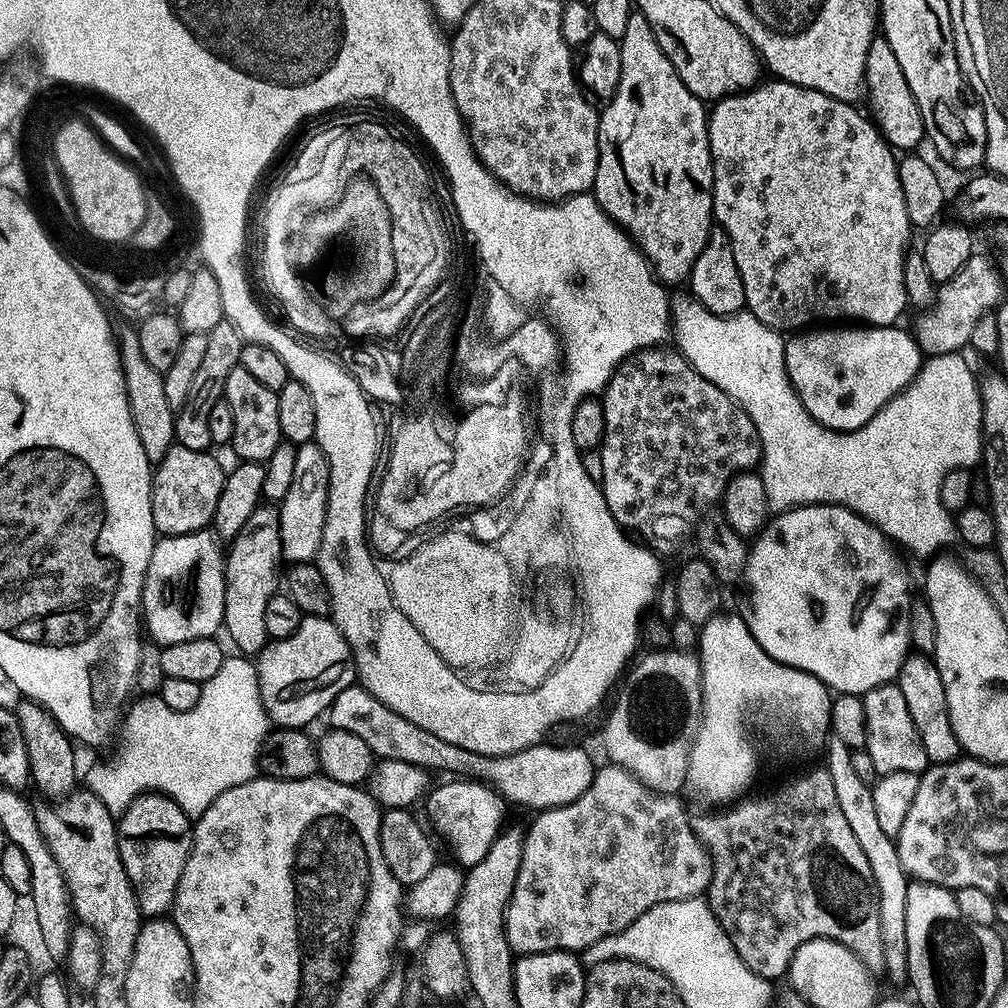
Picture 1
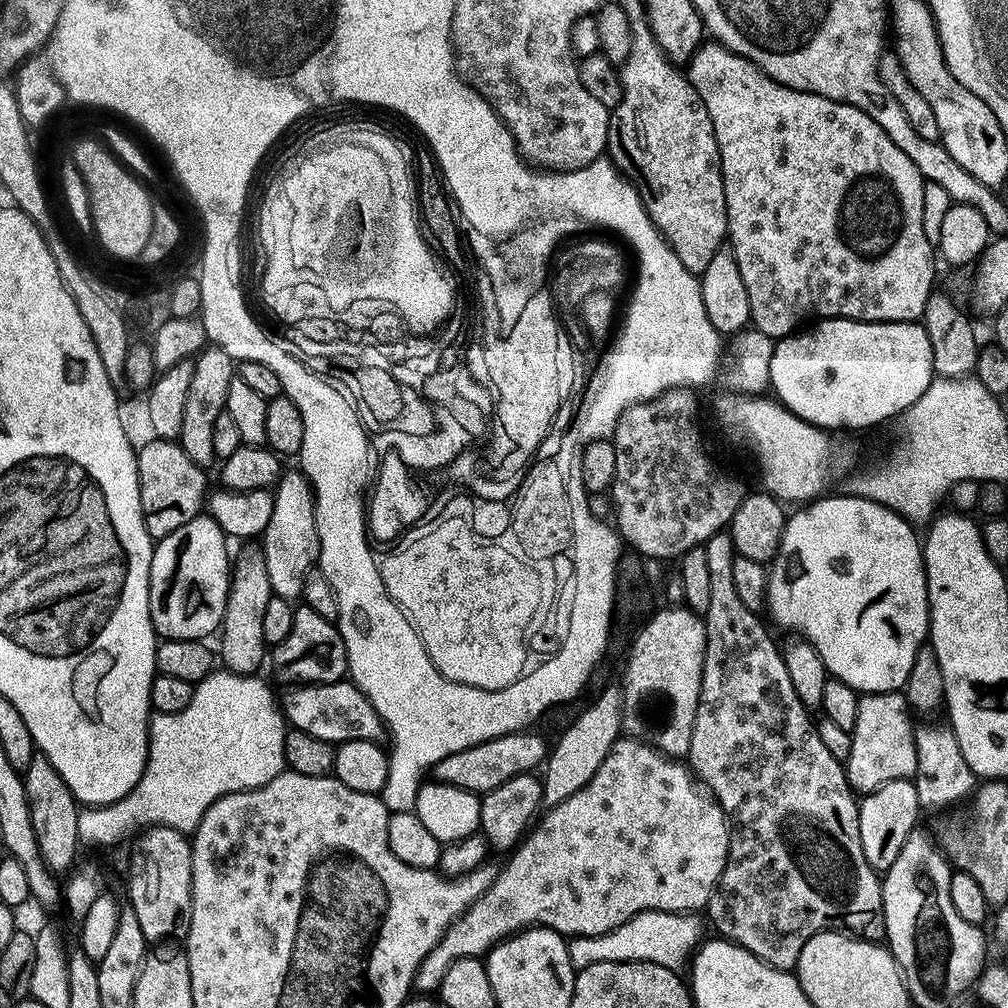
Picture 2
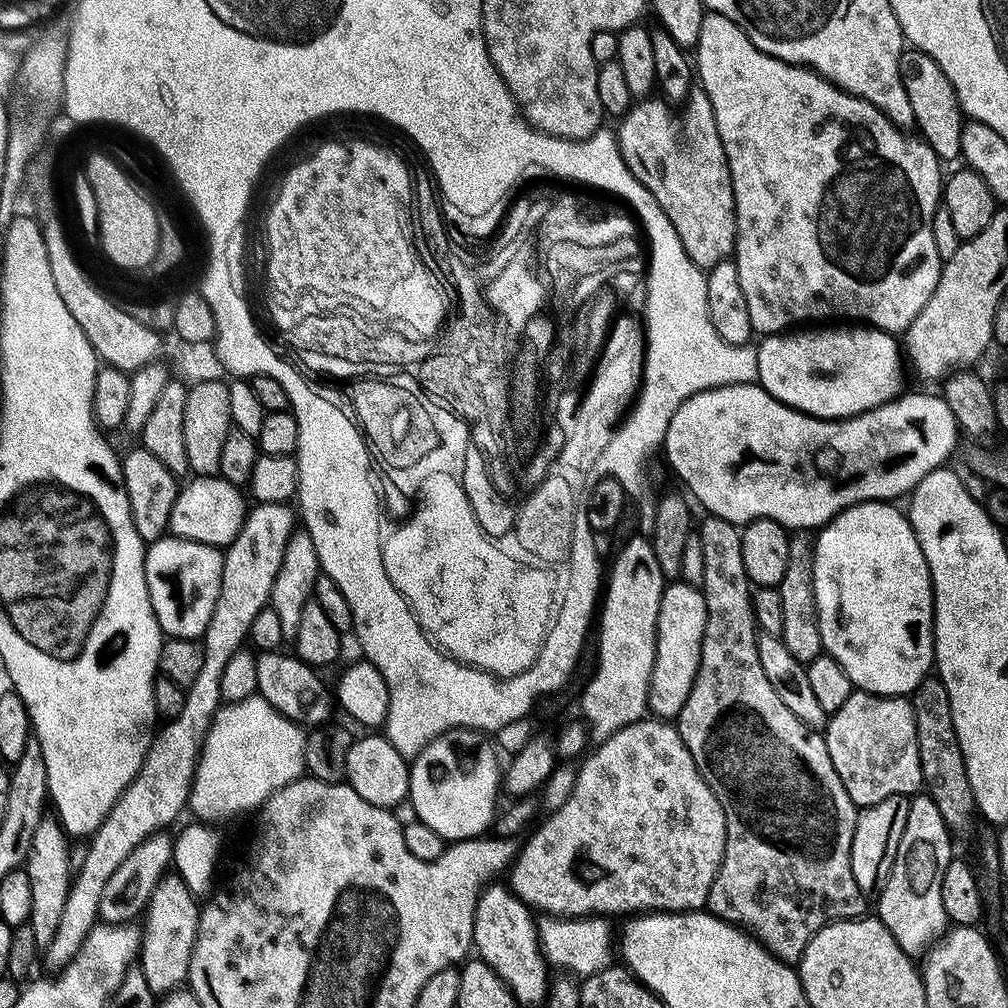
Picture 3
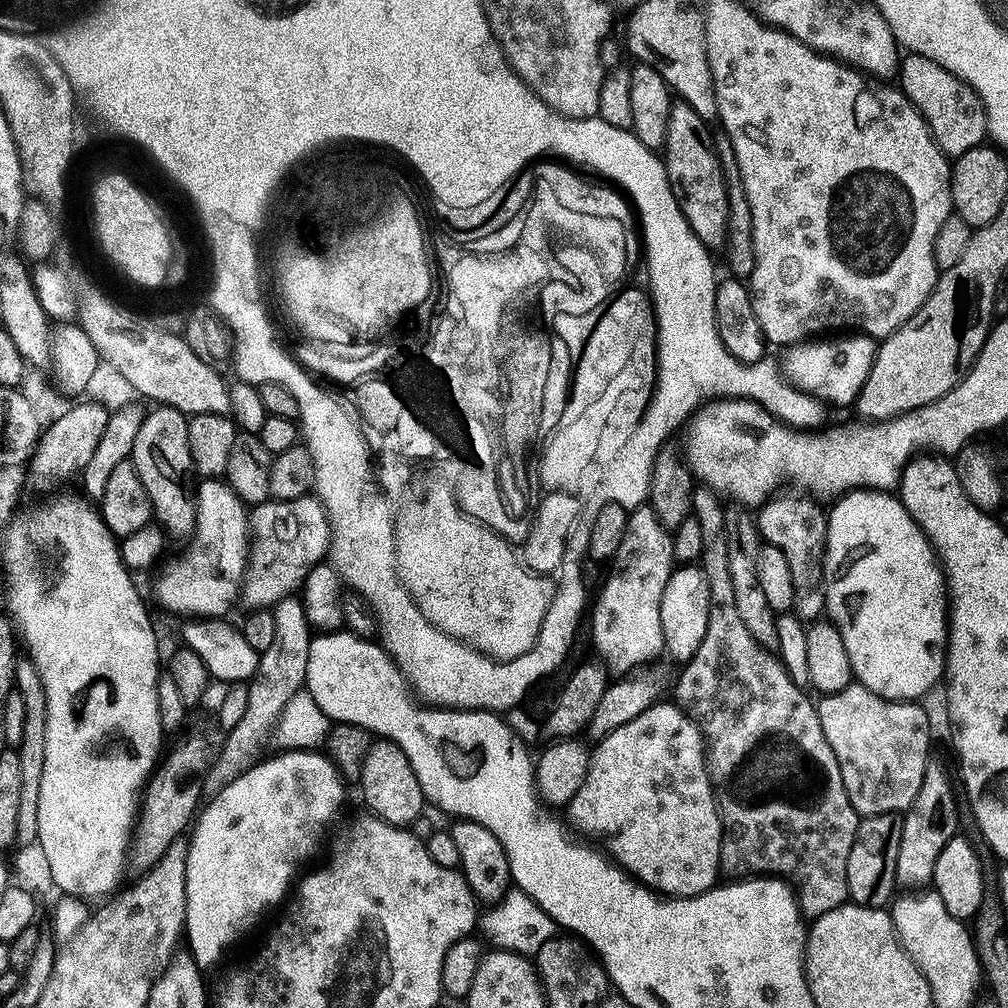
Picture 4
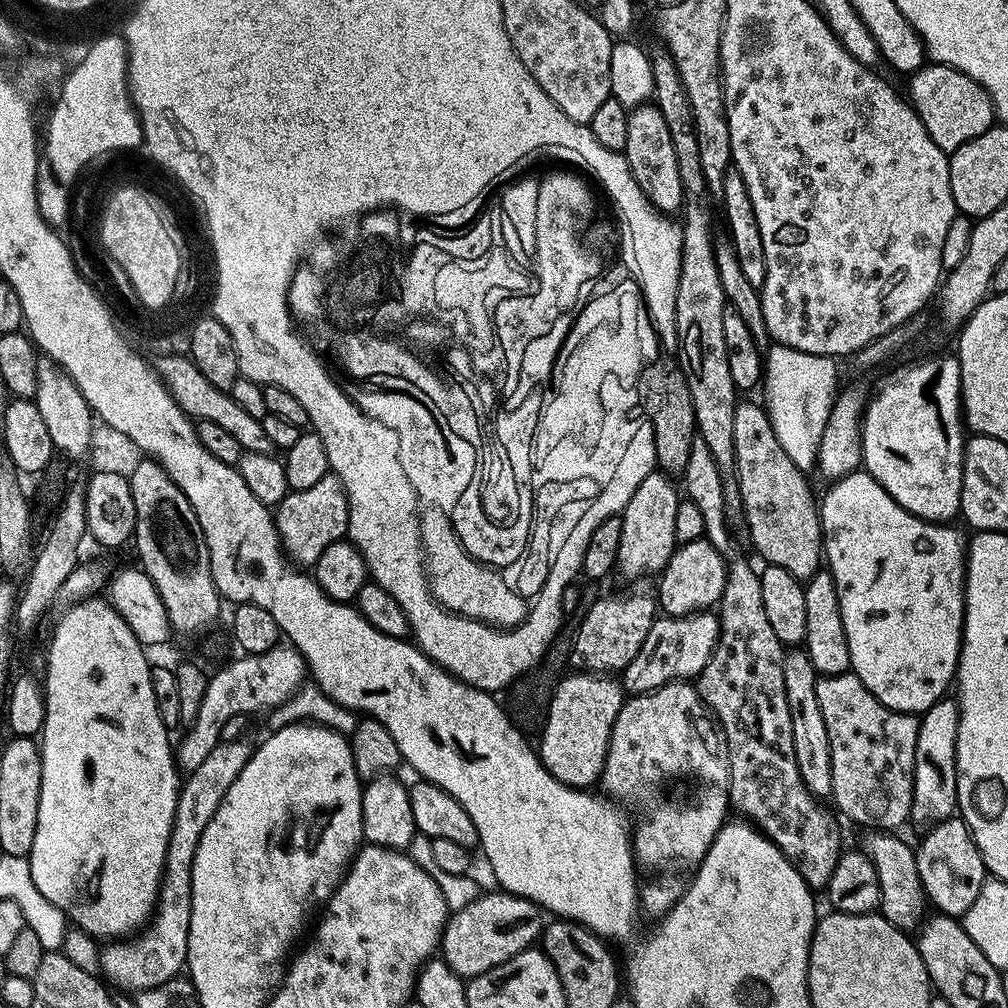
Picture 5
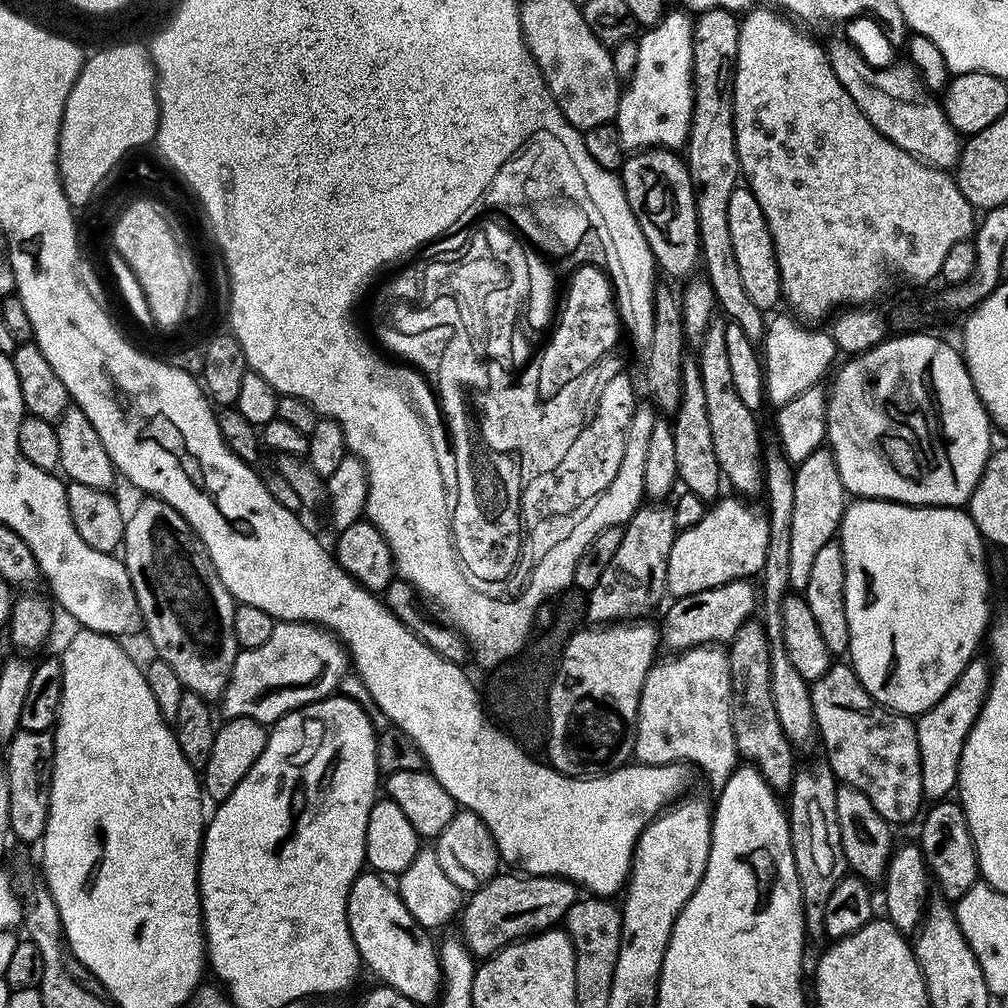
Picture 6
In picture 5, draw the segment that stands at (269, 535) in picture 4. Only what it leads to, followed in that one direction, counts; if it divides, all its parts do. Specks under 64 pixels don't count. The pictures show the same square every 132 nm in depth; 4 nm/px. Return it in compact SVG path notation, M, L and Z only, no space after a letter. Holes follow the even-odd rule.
M326 475L322 482L307 490L289 491L287 498L274 509L276 532L291 563L311 566L330 542L338 542L348 535L348 499L342 482L334 475Z

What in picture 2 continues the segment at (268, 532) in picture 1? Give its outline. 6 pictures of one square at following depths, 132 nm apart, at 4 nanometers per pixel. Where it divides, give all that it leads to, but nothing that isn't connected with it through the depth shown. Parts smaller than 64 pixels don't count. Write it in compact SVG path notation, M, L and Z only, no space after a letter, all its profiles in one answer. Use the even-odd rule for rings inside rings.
M248 544L238 556L235 557L234 565L230 574L229 592L227 600L227 610L224 612L224 619L222 621L222 627L220 635L222 634L222 640L220 642L220 652L218 648L218 654L222 656L221 664L227 671L232 673L238 673L240 675L255 675L260 669L258 669L263 660L265 663L266 655L268 652L268 646L264 643L262 638L263 631L263 615L266 612L267 603L272 595L272 587L269 582L269 575L266 573L266 566L263 551L254 544Z

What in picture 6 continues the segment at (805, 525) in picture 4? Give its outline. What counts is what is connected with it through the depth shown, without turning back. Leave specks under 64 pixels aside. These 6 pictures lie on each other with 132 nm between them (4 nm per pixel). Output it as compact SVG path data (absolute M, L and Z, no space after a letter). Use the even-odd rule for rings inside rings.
M720 318L713 319L712 325L706 330L706 334L699 341L698 347L700 347L700 356L698 355L698 363L700 366L700 373L702 374L702 390L706 390L706 410L710 414L710 434L714 434L714 454L718 454L718 466L722 473L723 479L728 480L737 488L739 495L744 498L752 498L748 496L760 496L762 489L764 488L764 469L762 467L762 441L760 442L760 424L756 421L757 413L750 406L746 406L746 402L742 402L741 396L738 395L738 390L734 390L734 378L730 371L730 361L726 354L726 334L724 329L726 327L725 321Z

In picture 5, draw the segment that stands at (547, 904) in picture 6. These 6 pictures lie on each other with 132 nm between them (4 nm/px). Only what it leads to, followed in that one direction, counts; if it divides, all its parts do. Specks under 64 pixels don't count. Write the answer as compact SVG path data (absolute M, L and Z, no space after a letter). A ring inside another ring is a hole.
M495 891L477 895L474 902L453 913L444 926L440 956L461 979L472 979L508 961L531 947L543 932L544 914L539 905L524 896Z

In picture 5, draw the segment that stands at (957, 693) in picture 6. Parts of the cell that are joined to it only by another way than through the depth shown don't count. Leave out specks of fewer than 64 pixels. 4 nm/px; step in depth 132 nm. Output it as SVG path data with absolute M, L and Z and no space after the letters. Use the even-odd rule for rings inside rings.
M941 698L919 717L918 746L914 746L911 823L931 826L949 819L956 806L956 743L960 706L955 699Z

